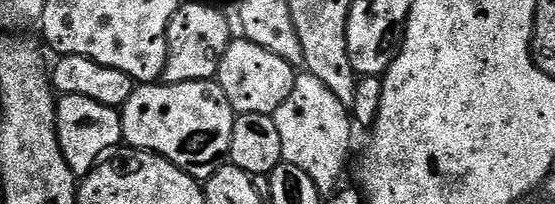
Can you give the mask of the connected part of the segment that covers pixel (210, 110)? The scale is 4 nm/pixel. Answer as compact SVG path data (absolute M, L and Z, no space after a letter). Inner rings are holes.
M217 80L175 85L142 83L135 87L128 103L122 105L120 112L122 139L131 150L157 153L160 157L167 157L173 165L180 167L189 177L195 179L208 178L221 165L227 164L236 114L234 108L228 103L228 95L224 95Z

